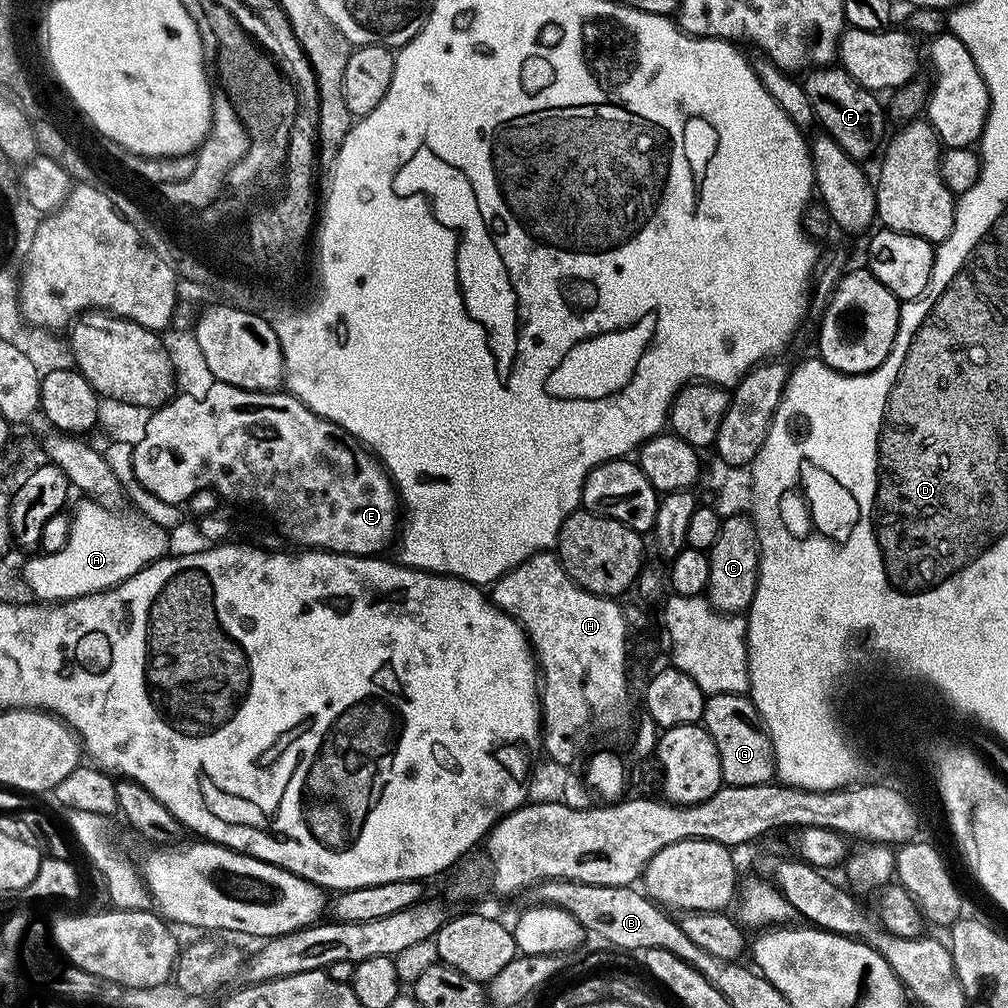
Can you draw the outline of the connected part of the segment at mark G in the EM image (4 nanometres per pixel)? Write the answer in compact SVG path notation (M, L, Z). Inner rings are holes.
M730 692L709 695L704 702L702 725L718 750L721 778L727 787L758 786L773 779L772 743L768 741L760 715L756 713L756 708L747 695Z

